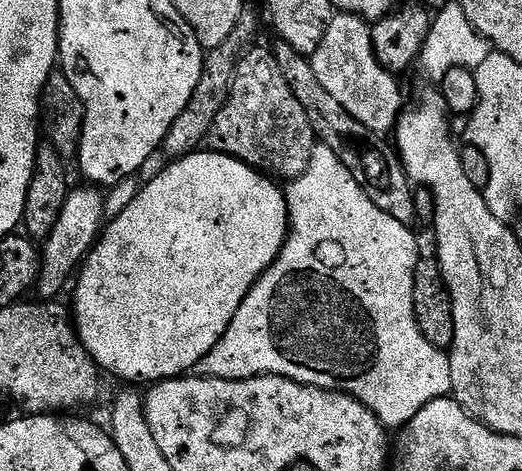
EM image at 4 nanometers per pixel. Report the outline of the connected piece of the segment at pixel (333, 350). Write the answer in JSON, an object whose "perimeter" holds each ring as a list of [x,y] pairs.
{"perimeter":[[[322,145],[316,146],[309,161],[309,169],[305,169],[301,177],[286,184],[285,194],[289,230],[281,253],[275,258],[269,270],[253,285],[245,301],[241,301],[241,309],[237,309],[233,321],[229,321],[229,329],[225,329],[221,341],[217,341],[217,345],[213,345],[213,349],[209,349],[206,357],[199,362],[198,374],[208,379],[252,379],[258,375],[283,375],[286,379],[310,387],[320,387],[326,391],[345,391],[357,401],[361,401],[361,405],[369,408],[383,422],[384,427],[388,429],[406,427],[409,421],[413,421],[413,417],[417,417],[417,413],[421,413],[425,405],[429,405],[429,401],[446,399],[451,395],[451,360],[448,352],[442,347],[434,347],[417,325],[413,305],[413,281],[421,252],[419,243],[411,232],[412,228],[389,217],[389,213],[381,213],[381,209],[377,209],[377,205],[373,205],[370,197],[363,192],[363,186],[353,177],[353,173],[349,173],[341,157],[337,157],[333,149]]]}

